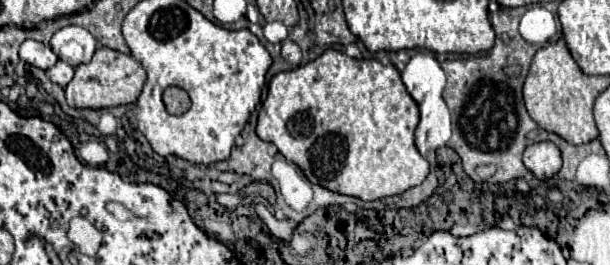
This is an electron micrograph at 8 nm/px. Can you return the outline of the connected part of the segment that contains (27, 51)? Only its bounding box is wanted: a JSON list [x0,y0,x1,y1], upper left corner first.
[20,40,58,70]

